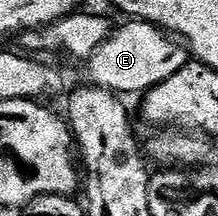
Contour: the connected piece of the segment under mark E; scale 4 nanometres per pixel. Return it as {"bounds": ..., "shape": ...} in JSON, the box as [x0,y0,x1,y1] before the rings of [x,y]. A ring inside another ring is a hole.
{"bounds":[88,21,190,97],"shape":[[[129,21],[126,24],[126,27],[121,27],[118,31],[116,28],[108,41],[88,59],[88,82],[92,86],[112,91],[121,97],[133,95],[136,91],[144,93],[167,81],[167,77],[179,73],[179,69],[183,69],[190,62],[188,50],[160,27],[140,21]]]}

